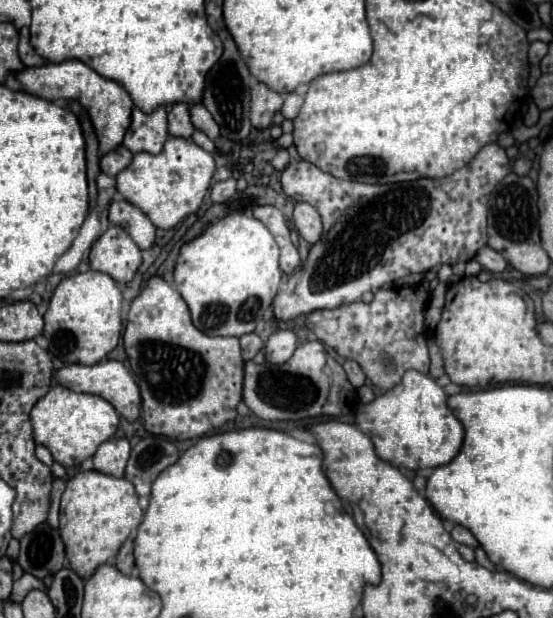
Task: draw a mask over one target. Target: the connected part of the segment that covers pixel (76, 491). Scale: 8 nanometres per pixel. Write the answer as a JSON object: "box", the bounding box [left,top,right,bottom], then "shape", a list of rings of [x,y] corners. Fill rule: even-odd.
{"box":[60,471,144,579],"shape":[[[80,471],[70,477],[60,505],[60,537],[66,545],[70,569],[88,579],[100,565],[112,561],[128,539],[130,531],[142,523],[144,511],[128,479],[110,477],[100,471]]]}

